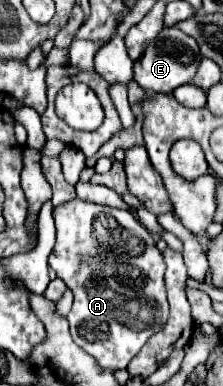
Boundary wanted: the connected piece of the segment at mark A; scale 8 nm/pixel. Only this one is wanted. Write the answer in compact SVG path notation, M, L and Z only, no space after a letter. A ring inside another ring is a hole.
M80 198L70 200L68 204L60 204L54 208L54 220L56 220L56 244L54 250L48 258L50 268L56 272L56 276L60 280L66 282L66 286L74 292L74 306L70 310L68 322L70 322L70 334L74 338L74 342L88 352L92 358L96 358L96 362L102 368L110 368L110 370L120 370L126 368L128 362L138 354L138 350L150 340L150 336L154 336L156 332L160 332L160 328L164 328L164 320L168 320L168 298L166 298L166 284L164 284L164 270L166 264L162 260L162 252L156 248L156 242L152 238L152 234L126 210L118 210L118 208L110 208L110 206L102 206L102 204L92 204Z

